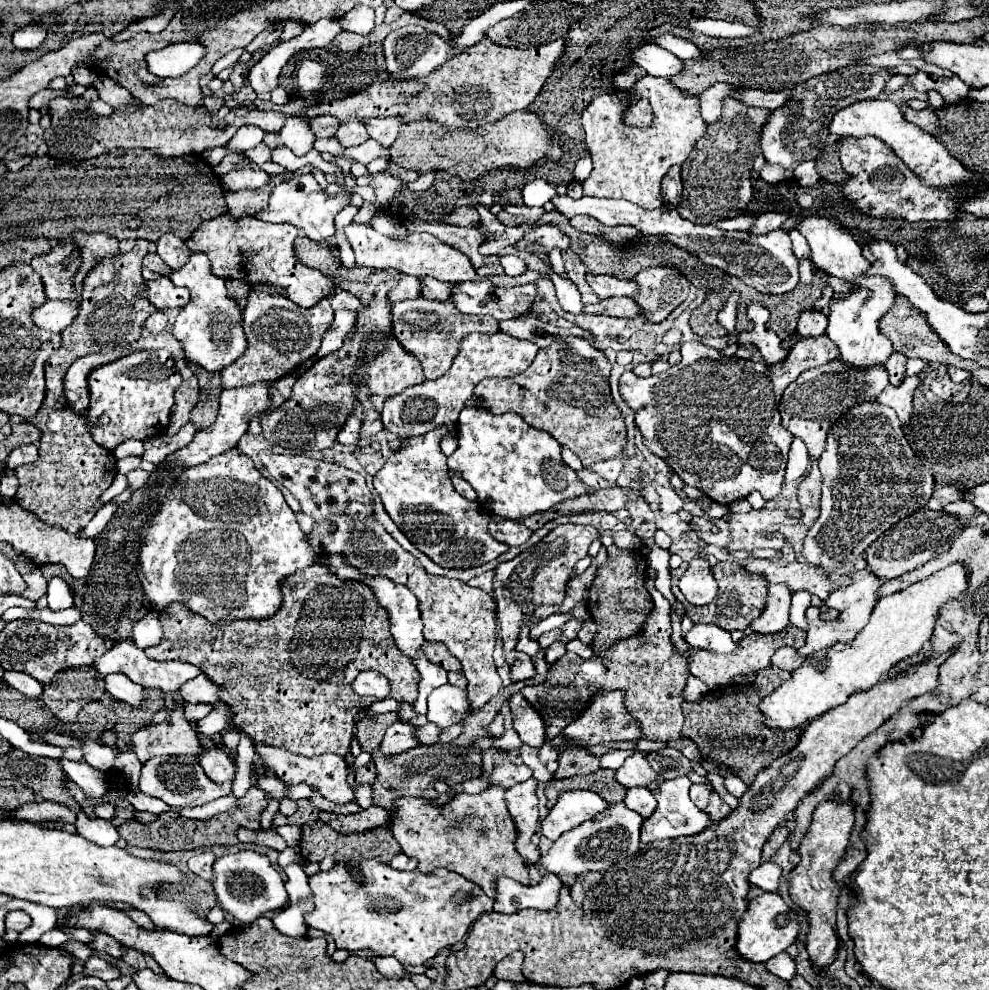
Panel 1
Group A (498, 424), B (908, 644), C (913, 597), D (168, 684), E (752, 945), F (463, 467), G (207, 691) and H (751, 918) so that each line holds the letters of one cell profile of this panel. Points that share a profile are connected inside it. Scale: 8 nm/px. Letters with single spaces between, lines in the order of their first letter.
A F
B C
D
E H
G

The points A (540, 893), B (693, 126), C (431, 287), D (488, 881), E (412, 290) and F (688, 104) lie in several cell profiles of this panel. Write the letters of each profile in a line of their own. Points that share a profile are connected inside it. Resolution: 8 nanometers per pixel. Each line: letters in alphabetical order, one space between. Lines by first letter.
A
B F
C
D
E

